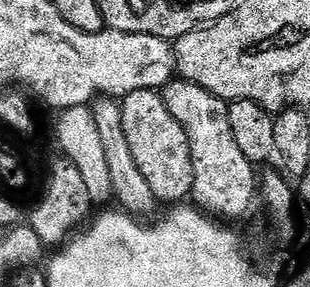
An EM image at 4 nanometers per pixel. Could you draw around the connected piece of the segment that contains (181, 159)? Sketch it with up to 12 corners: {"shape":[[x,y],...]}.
{"shape":[[153,88],[121,101],[155,201],[194,190],[190,139]]}

